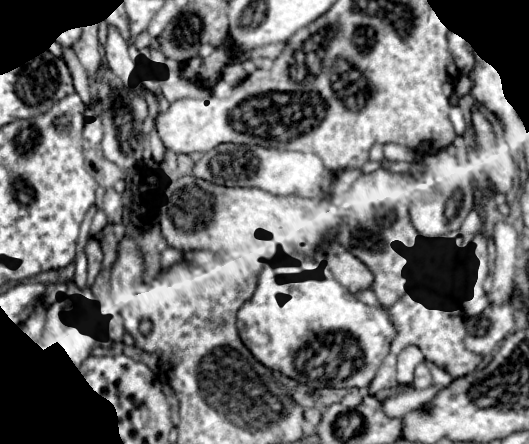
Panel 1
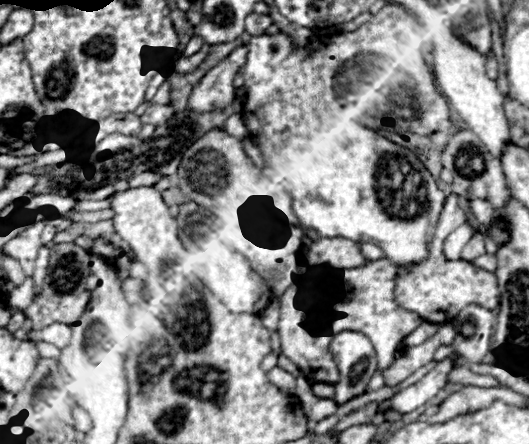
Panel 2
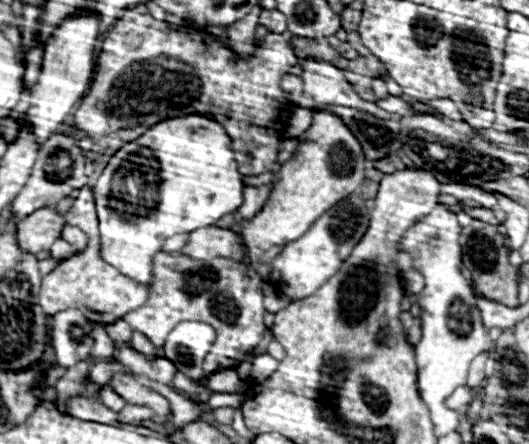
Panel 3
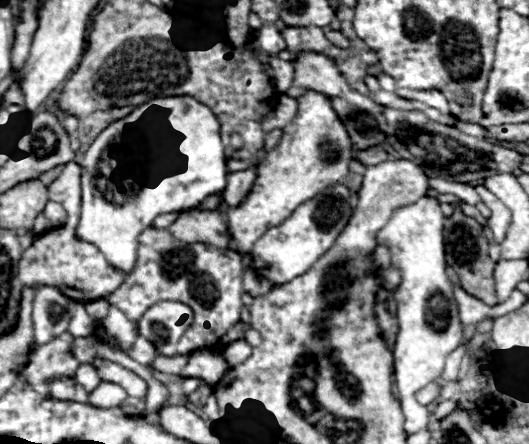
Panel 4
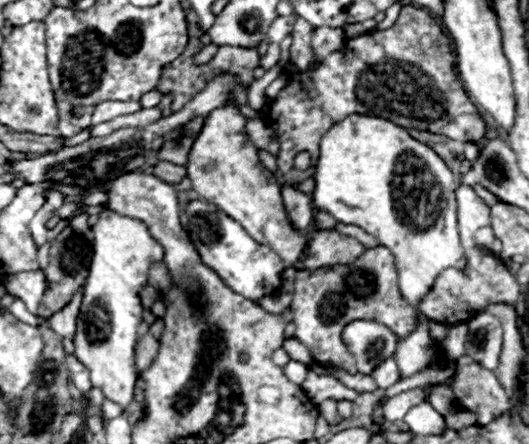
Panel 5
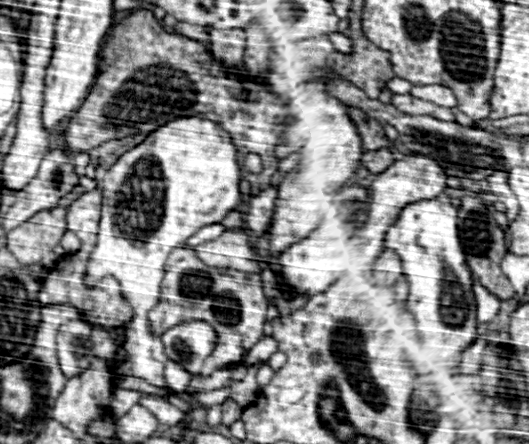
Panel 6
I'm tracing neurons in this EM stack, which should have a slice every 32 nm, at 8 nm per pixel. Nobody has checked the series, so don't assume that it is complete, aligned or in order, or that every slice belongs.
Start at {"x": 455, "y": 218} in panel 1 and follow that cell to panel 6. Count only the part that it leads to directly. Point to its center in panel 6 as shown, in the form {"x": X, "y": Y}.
{"x": 188, "y": 345}

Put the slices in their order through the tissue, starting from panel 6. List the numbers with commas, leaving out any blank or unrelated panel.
6, 5, 4, 3, 2, 1

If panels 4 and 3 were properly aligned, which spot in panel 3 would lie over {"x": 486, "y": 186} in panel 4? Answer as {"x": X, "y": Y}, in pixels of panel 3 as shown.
{"x": 501, "y": 189}

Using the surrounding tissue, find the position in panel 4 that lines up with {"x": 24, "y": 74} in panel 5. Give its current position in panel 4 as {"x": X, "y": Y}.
{"x": 517, "y": 62}

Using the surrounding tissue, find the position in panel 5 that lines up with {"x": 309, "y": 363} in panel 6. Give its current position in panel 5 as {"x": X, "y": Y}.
{"x": 250, "y": 361}

